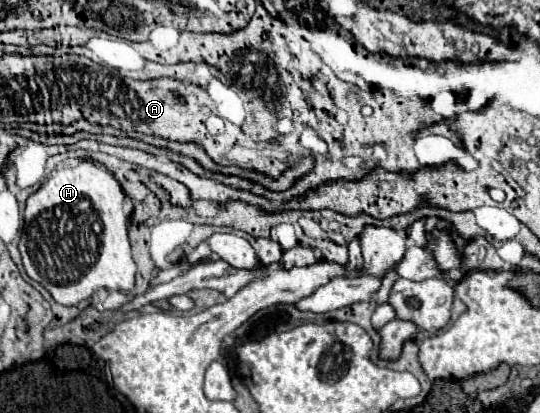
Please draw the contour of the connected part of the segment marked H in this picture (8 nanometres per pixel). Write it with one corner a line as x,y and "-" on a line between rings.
93,161
51,173
25,207
19,253
25,273
41,283
61,305
77,305
101,289
131,291
135,261
127,237
125,193
117,179

